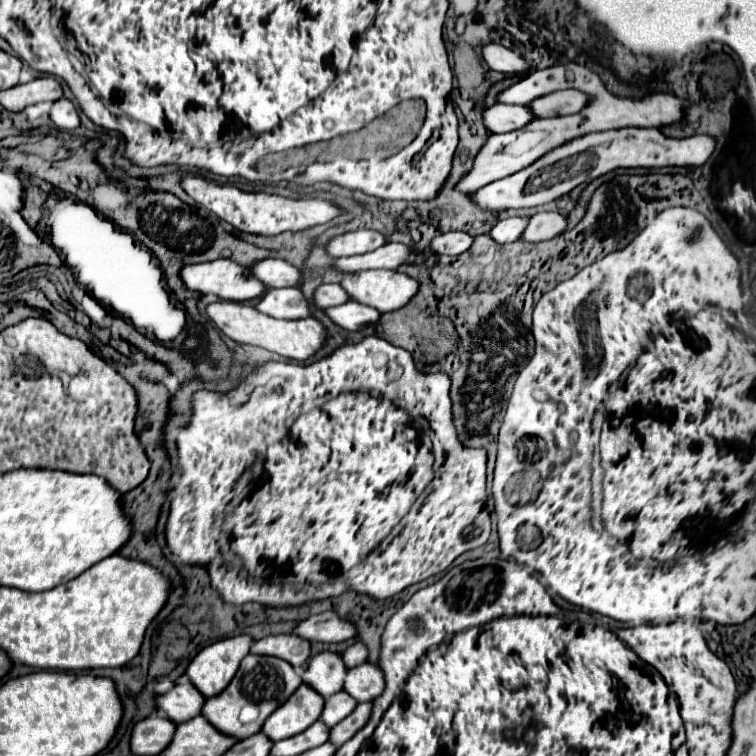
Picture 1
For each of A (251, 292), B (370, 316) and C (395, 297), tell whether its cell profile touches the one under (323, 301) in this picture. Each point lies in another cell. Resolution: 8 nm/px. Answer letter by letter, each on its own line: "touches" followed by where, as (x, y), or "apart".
A: apart
B: touches (336, 304)
C: touches (344, 290)

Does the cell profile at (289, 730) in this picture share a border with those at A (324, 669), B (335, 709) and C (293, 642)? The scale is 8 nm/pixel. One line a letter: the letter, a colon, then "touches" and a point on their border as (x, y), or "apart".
A: touches (313, 689)
B: touches (321, 709)
C: apart

